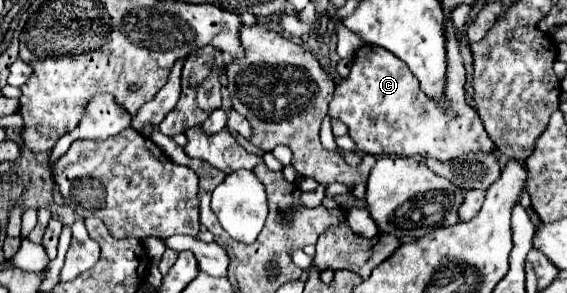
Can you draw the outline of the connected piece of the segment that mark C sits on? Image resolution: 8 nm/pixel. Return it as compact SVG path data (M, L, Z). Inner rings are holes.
M445 18L445 36L447 36L447 54L449 54L449 66L447 66L447 98L451 100L451 108L437 106L431 98L427 98L421 88L419 80L409 72L407 64L403 60L397 60L391 52L385 52L385 48L377 48L373 44L365 44L355 52L353 66L347 78L339 82L335 88L335 96L329 104L329 116L339 118L349 126L349 136L357 142L357 148L363 154L371 156L413 156L413 158L435 158L439 162L453 162L455 158L467 156L469 152L495 152L493 140L483 128L483 122L477 118L477 112L467 104L465 98L465 68L461 62L461 54L457 48L457 40L453 34L453 26L449 18Z

